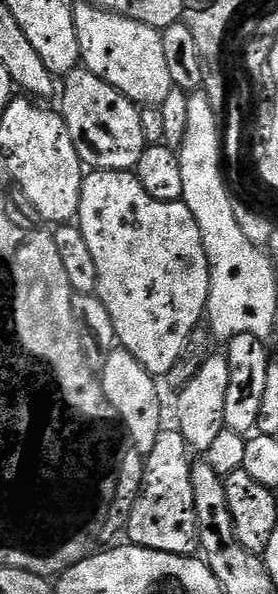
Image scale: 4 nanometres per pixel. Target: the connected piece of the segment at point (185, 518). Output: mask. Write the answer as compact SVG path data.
M176 428L162 429L155 448L144 455L143 488L129 517L127 538L134 546L155 552L192 555L198 549L195 492L191 488L191 451Z

